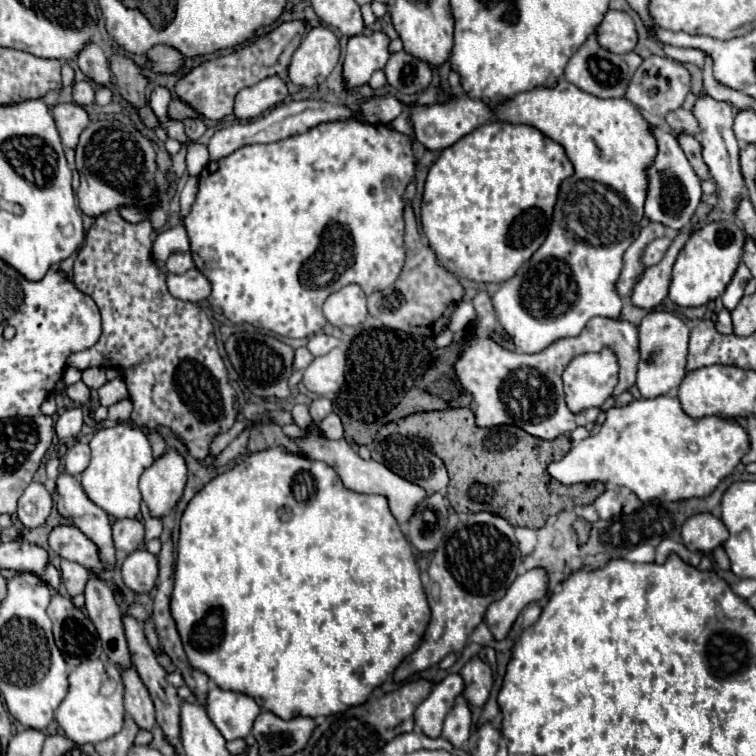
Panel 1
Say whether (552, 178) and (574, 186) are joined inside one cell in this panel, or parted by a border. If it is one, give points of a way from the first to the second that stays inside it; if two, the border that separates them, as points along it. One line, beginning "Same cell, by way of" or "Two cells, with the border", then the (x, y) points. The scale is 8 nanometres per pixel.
Two cells, with the border (551, 139), (564, 148), (566, 156), (568, 156), (574, 167), (574, 175), (566, 178), (560, 186), (552, 220)

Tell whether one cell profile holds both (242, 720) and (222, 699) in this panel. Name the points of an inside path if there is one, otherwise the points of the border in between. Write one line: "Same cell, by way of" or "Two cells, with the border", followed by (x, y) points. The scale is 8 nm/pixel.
Same cell, by way of (236, 716)

